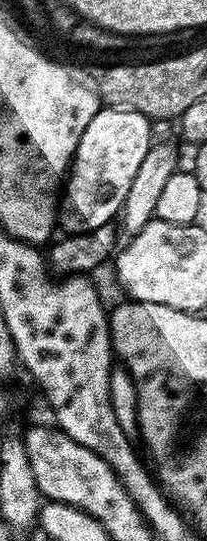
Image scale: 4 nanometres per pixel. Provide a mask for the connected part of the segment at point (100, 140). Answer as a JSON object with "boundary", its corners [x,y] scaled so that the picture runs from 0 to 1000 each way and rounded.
{"boundary":[[[522,196],[440,218],[338,303],[285,381],[280,412],[309,431],[435,429],[531,412],[580,394],[676,301],[739,264],[729,235],[720,216],[662,205]]]}

